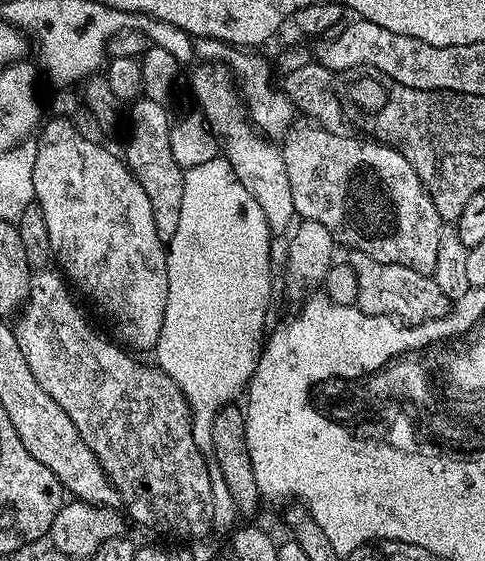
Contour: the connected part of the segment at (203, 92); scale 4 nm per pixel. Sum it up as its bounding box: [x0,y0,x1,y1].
[191,63,297,232]

